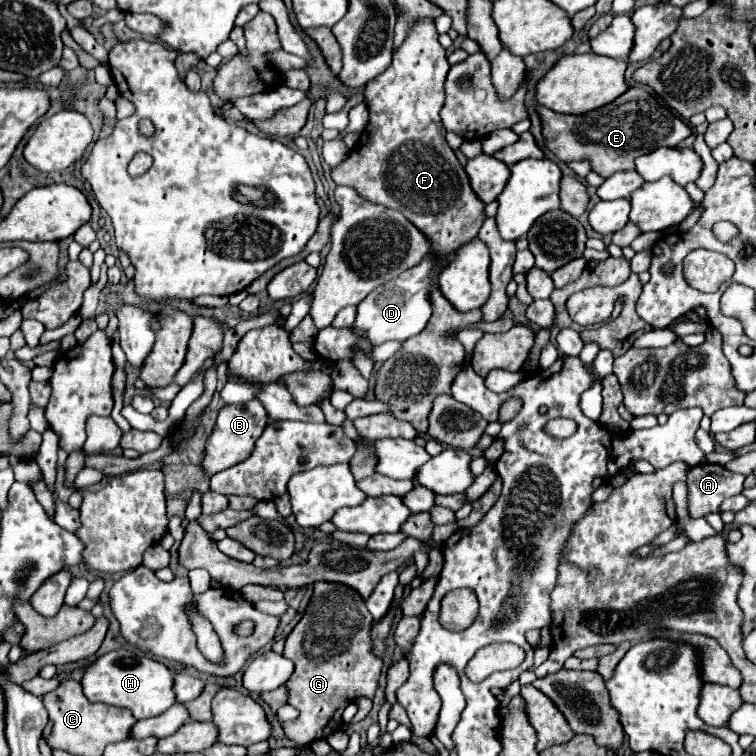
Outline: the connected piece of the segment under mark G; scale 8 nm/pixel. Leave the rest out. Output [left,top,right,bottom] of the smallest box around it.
[282,584,382,746]

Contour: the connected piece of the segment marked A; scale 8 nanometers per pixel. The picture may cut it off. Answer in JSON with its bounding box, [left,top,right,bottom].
[686,464,744,518]

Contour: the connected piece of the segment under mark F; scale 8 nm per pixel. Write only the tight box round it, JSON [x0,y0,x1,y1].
[332,20,484,262]

